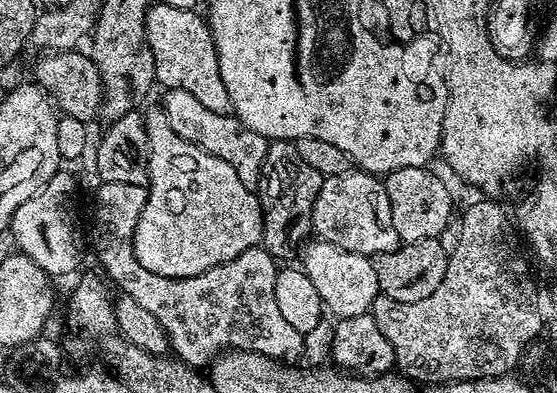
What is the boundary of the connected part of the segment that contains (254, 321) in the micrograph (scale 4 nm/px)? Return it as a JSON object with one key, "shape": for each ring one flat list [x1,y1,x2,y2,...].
{"shape":[[102,182,99,187,94,194,94,223,90,226,90,242,98,253,98,262,103,266,101,269,115,287,119,286,117,289,121,293,132,296,132,300,139,302,151,316,160,320,160,328,164,328,170,341,170,350,178,359,195,368,206,368,220,352,229,350,251,350,275,360,294,360,301,355,303,334,296,332,296,328,284,320,280,307,276,305,272,276,278,273,280,266,269,250,261,245,253,246,232,260,208,268,208,272,187,278,165,278,153,274,140,264,140,260,136,260,133,244,134,229,140,220,140,212,144,212,147,187,115,182]]}

